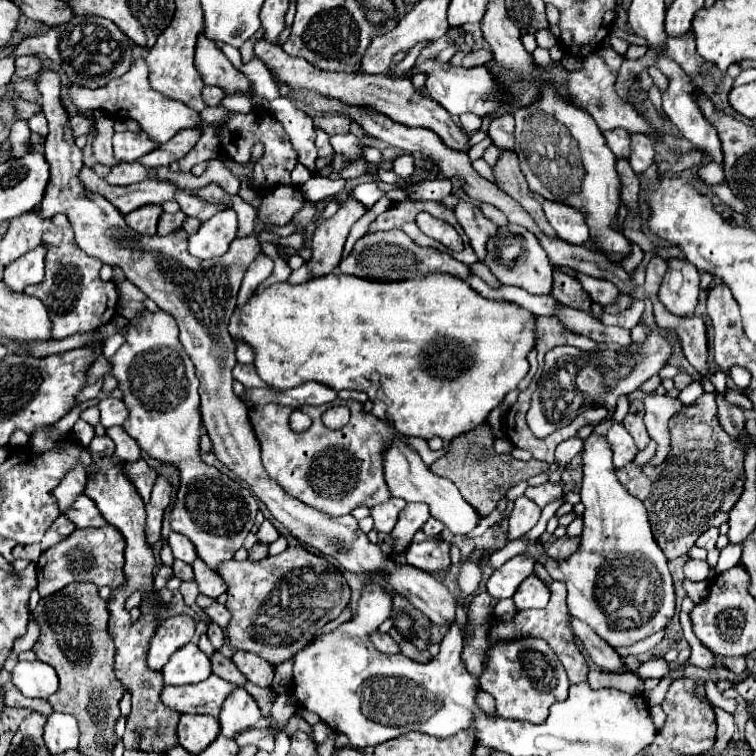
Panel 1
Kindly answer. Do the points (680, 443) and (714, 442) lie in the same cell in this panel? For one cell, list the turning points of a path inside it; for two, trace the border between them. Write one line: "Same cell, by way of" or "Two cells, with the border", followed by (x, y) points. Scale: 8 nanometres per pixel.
Same cell, by way of (697, 445)

